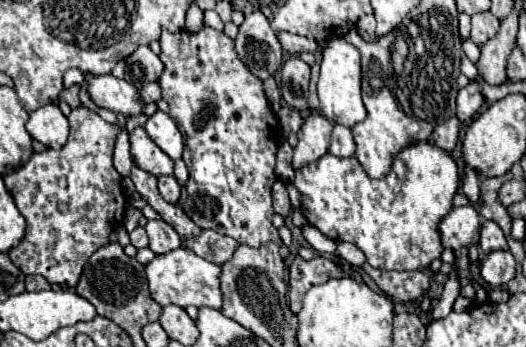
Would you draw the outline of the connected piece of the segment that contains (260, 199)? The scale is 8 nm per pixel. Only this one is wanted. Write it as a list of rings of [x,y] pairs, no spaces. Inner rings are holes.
[[[203,26],[199,32],[163,32],[161,34],[161,62],[165,66],[159,86],[163,100],[169,104],[169,116],[175,120],[179,132],[185,138],[185,164],[189,168],[187,180],[187,200],[183,202],[183,212],[199,226],[211,228],[223,236],[235,238],[239,244],[259,246],[265,242],[279,244],[280,254],[286,260],[290,253],[281,241],[277,228],[271,224],[271,186],[275,176],[275,152],[279,138],[279,122],[271,110],[263,82],[249,72],[249,68],[237,56],[235,44],[223,32]]]

